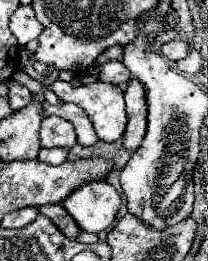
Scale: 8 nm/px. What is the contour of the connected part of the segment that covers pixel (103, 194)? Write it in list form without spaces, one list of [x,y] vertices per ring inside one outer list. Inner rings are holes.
[[[90,181],[72,191],[62,205],[82,231],[100,233],[114,223],[122,201],[108,181]]]

